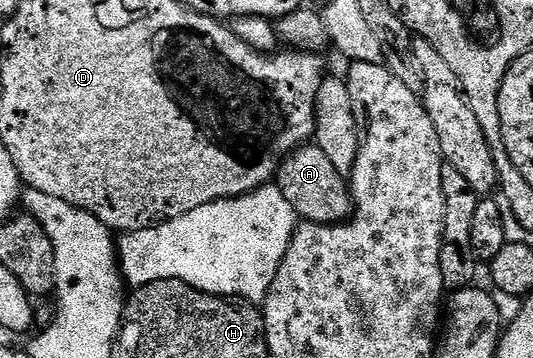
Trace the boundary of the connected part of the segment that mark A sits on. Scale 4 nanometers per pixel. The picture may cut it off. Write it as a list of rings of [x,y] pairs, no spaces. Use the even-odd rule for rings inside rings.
[[[310,142],[294,150],[281,161],[281,168],[275,177],[275,184],[281,188],[284,198],[291,202],[302,221],[311,224],[344,224],[353,214],[355,201],[351,195],[346,177]]]

